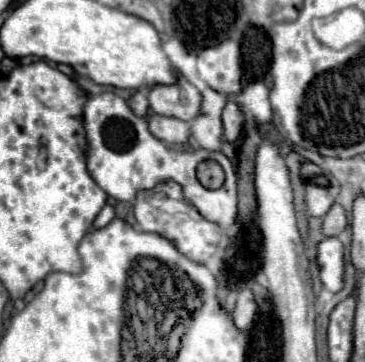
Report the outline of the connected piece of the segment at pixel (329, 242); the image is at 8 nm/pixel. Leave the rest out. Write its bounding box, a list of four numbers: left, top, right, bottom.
[318,237,344,293]

